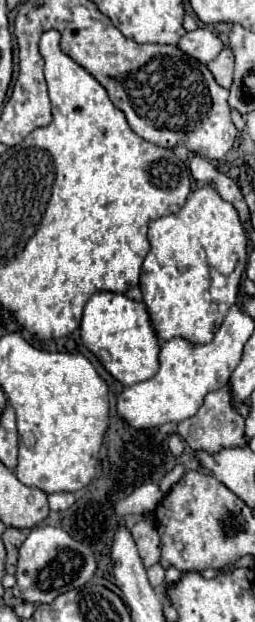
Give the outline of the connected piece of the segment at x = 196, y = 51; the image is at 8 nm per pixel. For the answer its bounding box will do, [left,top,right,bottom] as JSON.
[178,27,224,63]

